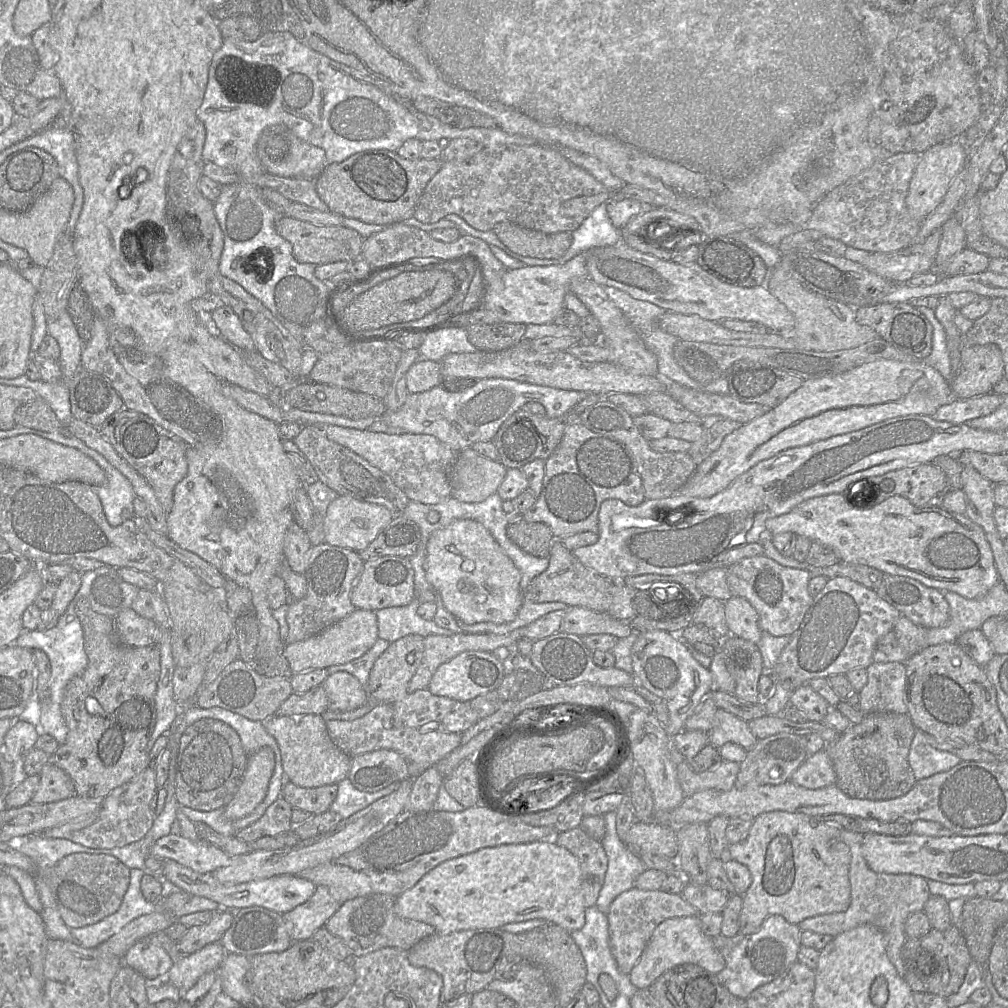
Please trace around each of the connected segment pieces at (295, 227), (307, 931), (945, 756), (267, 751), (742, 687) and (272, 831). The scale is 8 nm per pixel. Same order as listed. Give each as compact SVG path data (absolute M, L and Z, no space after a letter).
M279 215L275 223L277 233L292 245L292 254L300 263L328 264L339 261L351 262L361 256L365 238L344 226L318 226L309 222Z
M316 886L308 901L283 914L293 941L311 939L315 931L324 927L339 907L340 904L333 898L328 887Z
M916 729L909 751L909 764L916 781L948 771L962 761L950 752L933 748L928 744L926 734Z
M262 747L247 756L241 785L224 807L227 819L237 820L254 811L266 796L274 767L274 752L269 747Z
M729 635L720 644L726 668L735 680L734 695L743 702L759 703L758 683L764 672L762 656L757 646Z
M281 796L273 802L257 821L236 833L239 839L251 843L264 836L276 836L293 829L291 813L293 807Z

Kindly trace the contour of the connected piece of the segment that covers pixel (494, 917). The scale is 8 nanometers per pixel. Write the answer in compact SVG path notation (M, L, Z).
M553 839L486 847L446 860L399 895L394 910L402 918L432 925L443 935L531 919L545 919L568 932L585 924L579 862Z

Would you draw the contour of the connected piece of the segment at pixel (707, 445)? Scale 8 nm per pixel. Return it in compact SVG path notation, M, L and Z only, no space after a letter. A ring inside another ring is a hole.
M710 415L702 419L702 436L692 443L688 454L698 466L712 453L718 450L724 438L742 424L719 415Z

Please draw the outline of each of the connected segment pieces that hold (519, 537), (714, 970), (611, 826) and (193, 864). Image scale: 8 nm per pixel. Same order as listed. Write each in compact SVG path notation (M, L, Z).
M522 518L510 521L508 538L524 552L536 557L548 557L555 540L551 529L541 522L527 522Z
M699 915L670 918L661 922L630 971L629 978L638 989L648 989L665 972L687 963L696 964L715 975L725 968L725 959L716 949L713 938L701 929Z
M610 811L603 816L606 832L601 843L608 864L596 906L605 915L613 900L622 892L633 888L637 877L647 869L638 854L618 837L616 815L616 811Z
M170 833L152 843L145 865L162 872L164 860L173 860L198 873L212 873L229 865L231 856L203 840L192 841Z

